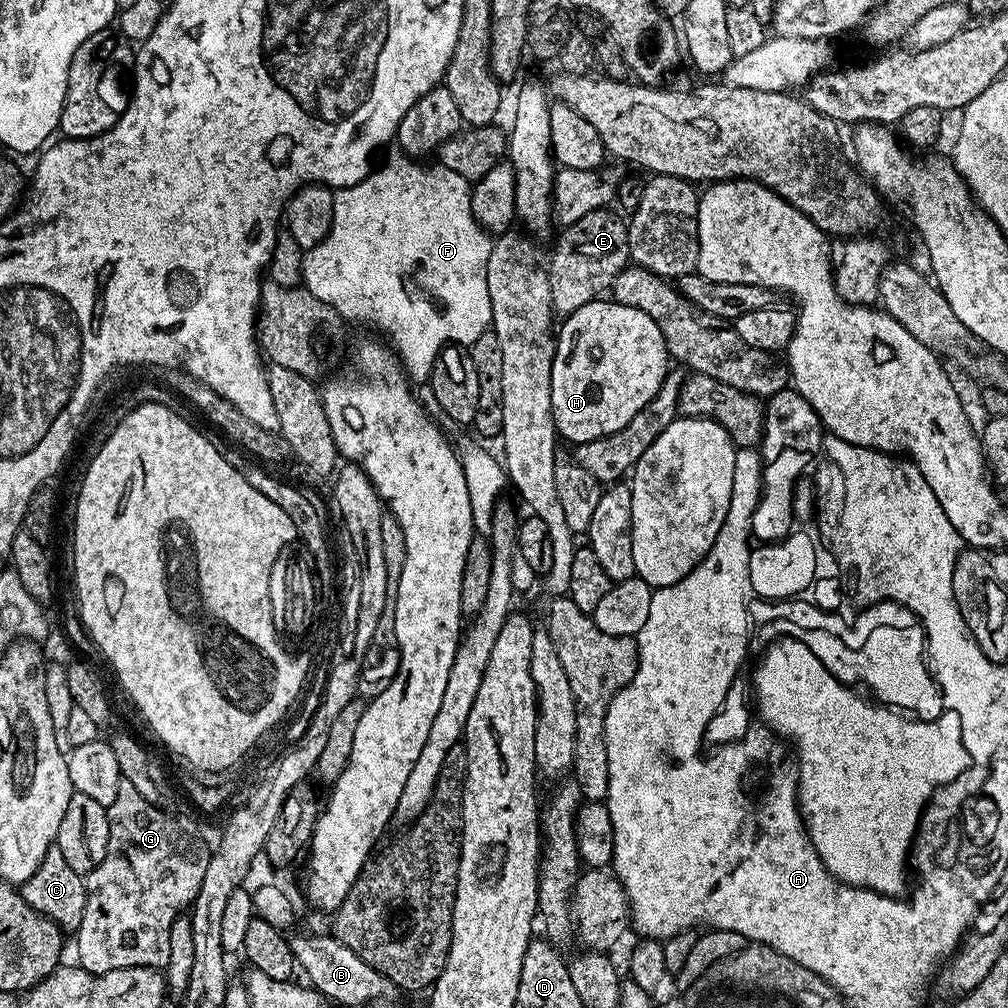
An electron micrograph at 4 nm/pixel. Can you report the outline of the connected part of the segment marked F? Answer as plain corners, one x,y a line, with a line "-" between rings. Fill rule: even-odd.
393,150
384,165
369,172
368,177
349,188
337,188
334,192
334,222
330,226
330,234
318,246
307,249
304,253
303,287
308,289
314,298
322,298
339,314
341,321
357,320
360,324
369,324
380,332
389,336
391,347
400,358
404,371
410,377
411,383
427,385
432,378
432,367
436,355
446,344
471,346
475,340
482,338
482,334
492,326
492,311
490,310
490,290
486,286
486,262
490,258
493,237
480,227
474,218
472,209
472,184
462,174
454,174
454,170
433,166
423,168
423,163
413,157
405,156
399,150

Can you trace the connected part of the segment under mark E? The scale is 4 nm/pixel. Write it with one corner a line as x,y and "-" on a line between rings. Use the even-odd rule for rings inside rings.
601,210
591,212
578,222
567,225
560,236
560,241
556,244
556,249
552,252
552,260
547,261
546,267
550,278
550,294
552,295
552,307
557,313
567,314
578,310
578,306
586,306
586,302
603,297
609,291
618,278
618,274
623,268
629,267
630,253
628,251
628,226
622,219
619,220
612,210

